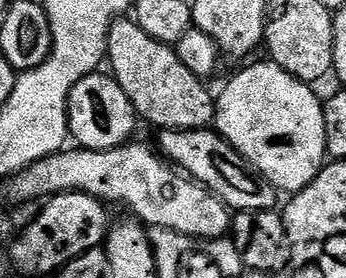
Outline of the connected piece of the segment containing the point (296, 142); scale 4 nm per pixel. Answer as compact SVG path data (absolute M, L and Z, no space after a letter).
M270 59L262 60L248 69L241 70L220 93L217 93L213 129L276 191L294 195L309 187L309 183L313 183L313 179L323 170L328 160L323 101L311 90L314 88L308 82L298 81L293 75L289 75L289 71L277 67Z

